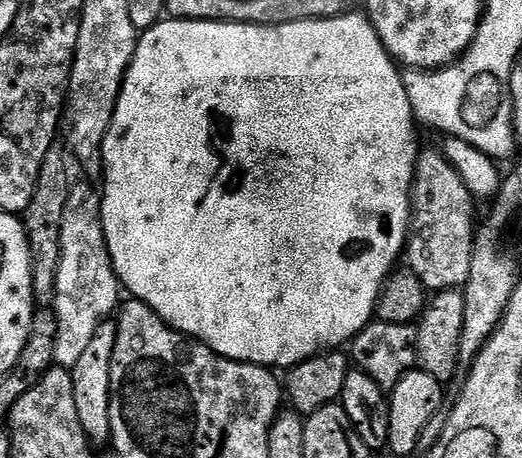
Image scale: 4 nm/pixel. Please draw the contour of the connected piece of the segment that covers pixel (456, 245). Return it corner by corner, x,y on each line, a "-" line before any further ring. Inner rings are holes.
422,149
418,153
411,201
413,221
407,239
408,269
419,276
426,291
458,289
463,282
463,271
467,272
471,268
473,259
475,199
467,184
460,178
459,172
440,149

